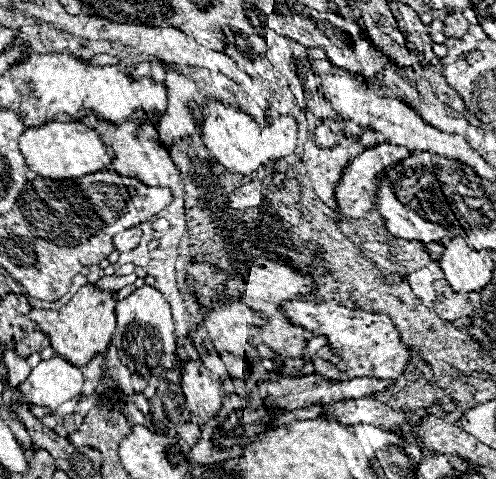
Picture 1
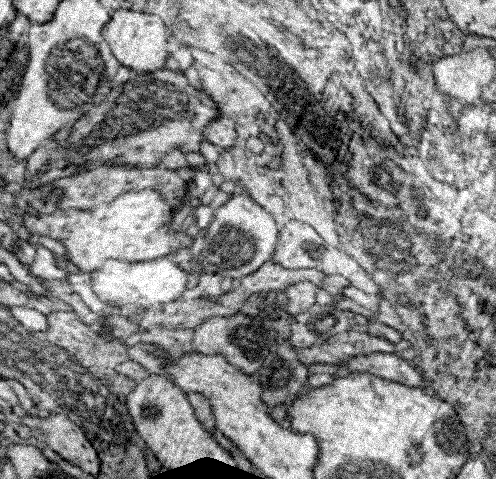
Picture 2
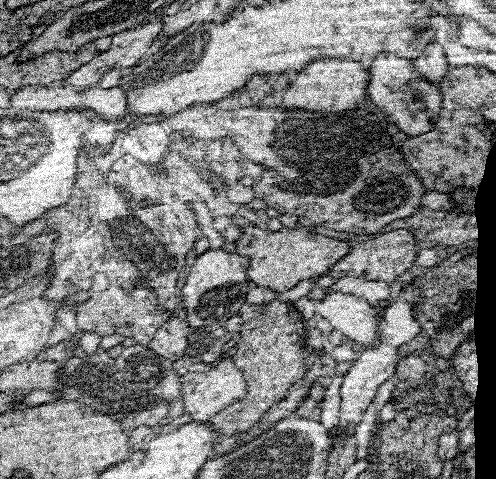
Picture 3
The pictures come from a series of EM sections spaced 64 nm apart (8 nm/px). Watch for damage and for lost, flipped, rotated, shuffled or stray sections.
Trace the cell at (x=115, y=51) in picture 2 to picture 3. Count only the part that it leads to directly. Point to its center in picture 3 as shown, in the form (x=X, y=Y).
(x=329, y=85)

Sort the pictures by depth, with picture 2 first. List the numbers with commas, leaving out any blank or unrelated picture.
2, 1, 3

